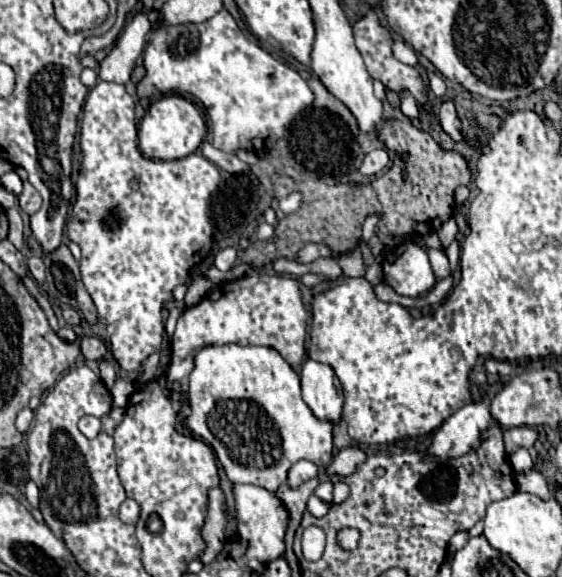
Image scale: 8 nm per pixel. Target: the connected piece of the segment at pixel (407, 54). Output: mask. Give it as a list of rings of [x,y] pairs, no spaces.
[[[392,40],[392,52],[394,52],[394,56],[396,56],[400,62],[404,62],[404,64],[408,64],[408,66],[416,66],[416,64],[418,64],[416,52],[414,52],[406,42],[396,42],[396,40]]]

